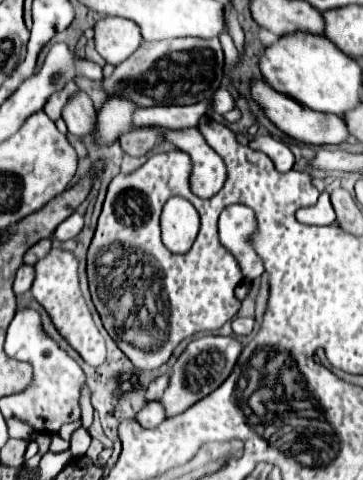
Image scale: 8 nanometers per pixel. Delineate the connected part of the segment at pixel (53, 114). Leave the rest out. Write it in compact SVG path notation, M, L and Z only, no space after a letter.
M69 81L59 93L53 93L53 95L47 99L45 113L47 113L53 121L57 121L57 119L61 118L61 109L63 109L63 105L67 103L67 97L69 97L71 93L75 93L75 91L77 91L77 85L75 85L73 81Z

